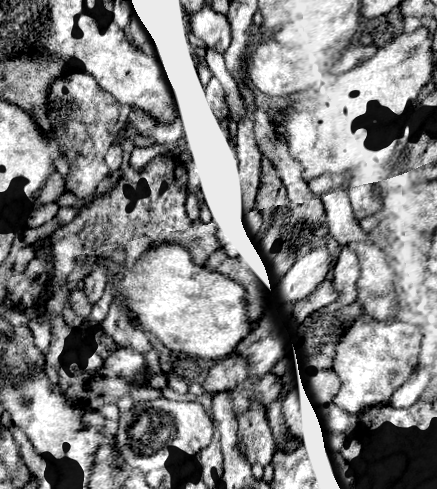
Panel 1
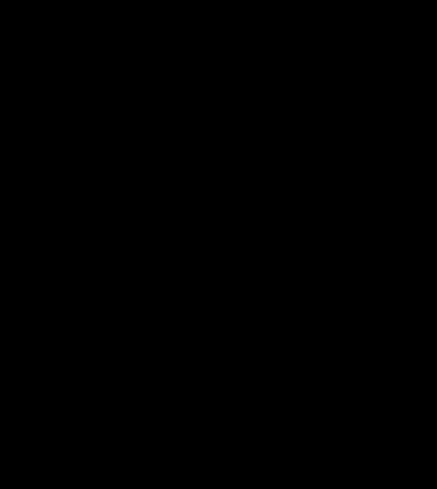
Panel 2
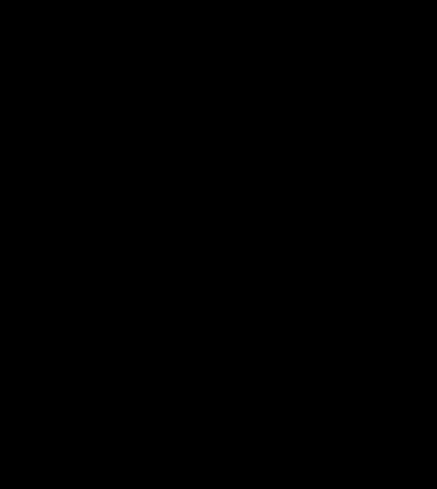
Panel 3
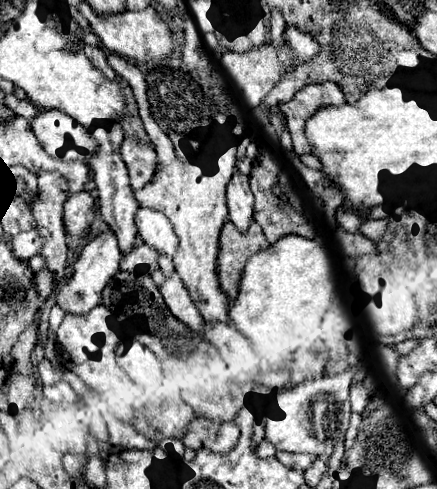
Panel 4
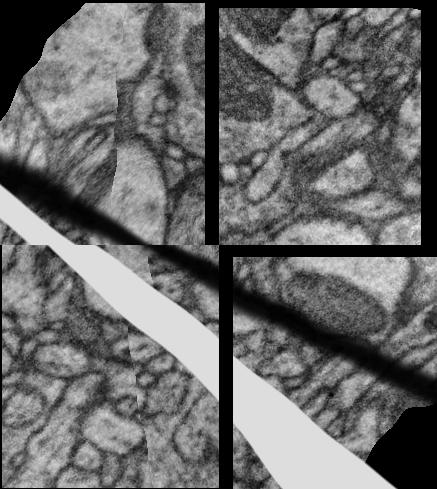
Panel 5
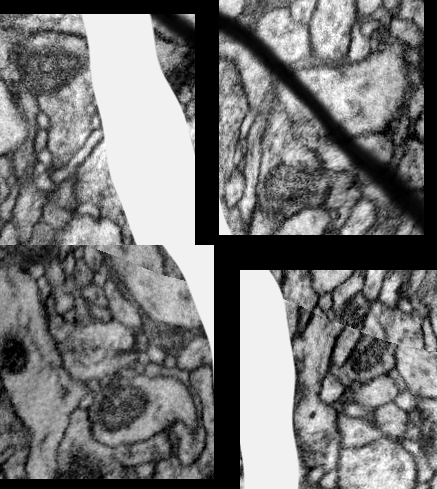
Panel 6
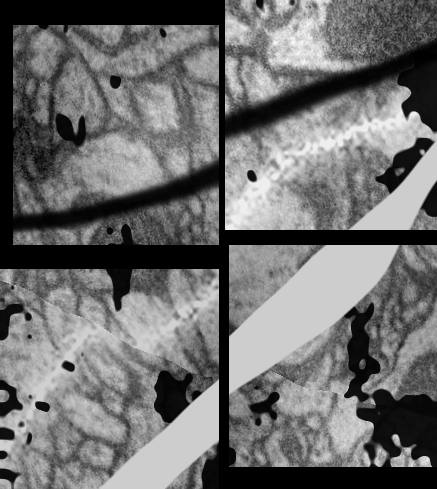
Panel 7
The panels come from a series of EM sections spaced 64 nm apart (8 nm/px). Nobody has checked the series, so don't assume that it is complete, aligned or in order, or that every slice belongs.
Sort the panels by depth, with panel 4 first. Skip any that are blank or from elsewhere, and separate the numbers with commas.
4, 1, 6, 7, 5

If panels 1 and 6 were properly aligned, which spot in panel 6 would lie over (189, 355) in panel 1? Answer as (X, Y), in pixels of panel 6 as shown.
(172, 327)

